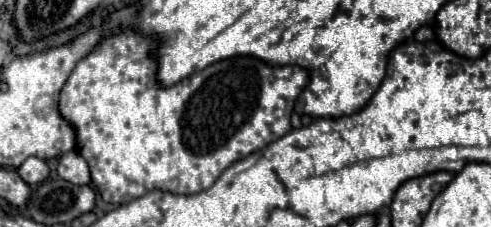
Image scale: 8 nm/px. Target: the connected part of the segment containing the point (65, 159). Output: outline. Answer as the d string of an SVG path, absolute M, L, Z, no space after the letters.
M71 150L67 154L63 154L59 158L59 166L57 166L57 174L67 180L67 182L75 182L75 184L89 184L89 166L87 162L81 158L79 152Z

